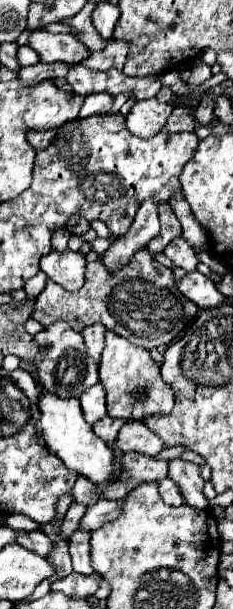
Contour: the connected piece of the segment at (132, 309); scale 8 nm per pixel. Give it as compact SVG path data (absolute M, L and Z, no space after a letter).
M142 248L134 254L132 262L124 266L118 274L108 272L100 260L88 264L86 284L80 292L66 292L62 286L48 280L46 288L36 298L36 310L32 318L38 320L42 326L50 326L50 322L64 320L76 332L82 332L86 326L100 322L108 330L130 340L132 344L152 350L162 344L168 346L170 342L174 342L184 330L184 326L196 318L196 314L198 308L194 306L194 302L188 302L178 292L172 270L164 268L162 264L158 266L152 254Z

